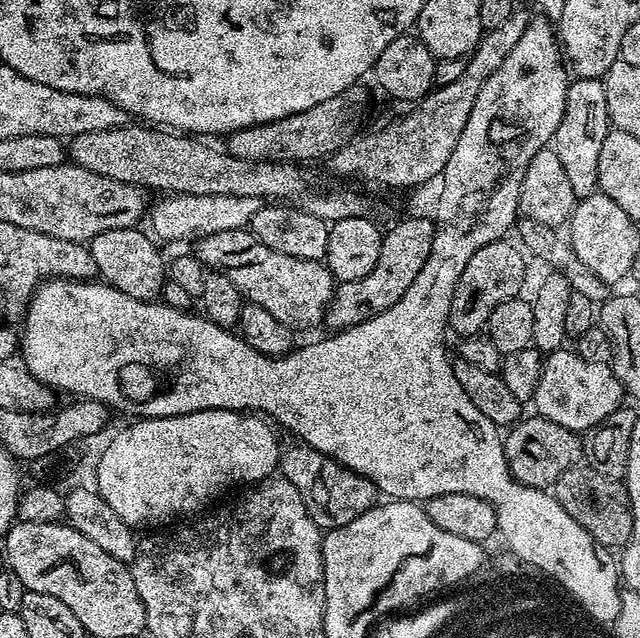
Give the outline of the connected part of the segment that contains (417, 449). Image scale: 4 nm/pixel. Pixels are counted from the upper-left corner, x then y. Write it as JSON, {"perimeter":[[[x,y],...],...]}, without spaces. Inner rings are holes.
{"perimeter":[[[547,18],[539,19],[529,19],[526,30],[522,34],[522,38],[518,38],[514,50],[510,50],[510,54],[506,54],[506,60],[502,62],[502,66],[498,66],[498,70],[494,70],[494,74],[490,74],[486,78],[482,90],[478,93],[478,99],[474,101],[474,110],[470,110],[470,118],[466,121],[466,127],[462,130],[462,138],[458,138],[458,146],[454,146],[454,154],[450,154],[450,162],[446,162],[442,179],[439,181],[439,184],[441,183],[440,201],[436,204],[436,216],[434,215],[436,233],[434,234],[434,242],[430,246],[430,258],[426,258],[426,266],[422,266],[422,270],[418,270],[418,278],[414,278],[414,282],[410,282],[406,294],[402,294],[402,298],[398,298],[398,302],[394,302],[394,306],[390,306],[390,310],[382,310],[382,314],[378,314],[358,326],[333,331],[328,334],[332,336],[318,341],[317,344],[308,344],[305,348],[293,347],[292,351],[286,356],[266,356],[258,350],[254,350],[254,346],[246,343],[243,336],[216,325],[208,320],[204,314],[196,316],[197,314],[192,312],[174,310],[170,305],[163,302],[130,298],[126,294],[122,294],[122,290],[111,288],[103,282],[52,278],[37,287],[26,305],[26,311],[23,313],[23,316],[25,315],[24,332],[22,328],[22,343],[19,345],[18,352],[21,357],[24,355],[22,364],[28,375],[33,380],[47,384],[49,388],[59,390],[61,393],[63,393],[62,391],[73,392],[73,397],[97,400],[107,404],[113,413],[125,412],[126,415],[132,416],[128,418],[153,420],[154,418],[170,418],[171,416],[181,416],[182,414],[201,412],[202,410],[234,410],[235,412],[251,413],[259,410],[273,425],[279,426],[281,424],[290,435],[296,436],[292,438],[295,438],[299,443],[306,444],[309,448],[326,454],[331,460],[336,460],[342,466],[357,472],[359,476],[366,477],[374,484],[377,493],[384,495],[385,492],[385,497],[417,502],[429,500],[438,494],[470,494],[474,498],[480,498],[491,504],[493,510],[495,510],[498,536],[499,539],[503,539],[505,545],[508,544],[514,551],[520,552],[522,558],[529,560],[530,566],[538,566],[546,569],[546,574],[560,576],[561,582],[568,584],[568,589],[576,592],[576,597],[584,600],[584,605],[587,608],[592,608],[595,616],[600,616],[600,620],[608,620],[608,616],[612,616],[616,611],[616,589],[622,583],[621,577],[618,575],[617,565],[614,560],[608,557],[611,555],[607,551],[598,547],[596,539],[590,534],[586,534],[586,530],[582,530],[582,526],[578,526],[578,522],[574,522],[574,518],[570,518],[570,514],[566,514],[566,510],[562,510],[562,506],[556,501],[555,495],[549,494],[542,488],[522,486],[511,476],[508,472],[508,463],[504,457],[504,441],[501,429],[492,424],[482,414],[481,410],[478,410],[477,406],[474,406],[474,403],[467,398],[465,391],[462,390],[461,383],[454,378],[452,373],[453,361],[450,357],[448,358],[448,348],[444,345],[444,331],[447,333],[450,328],[448,319],[450,318],[450,302],[454,302],[454,286],[458,286],[458,278],[462,278],[462,270],[466,270],[466,262],[470,262],[470,258],[474,258],[474,254],[478,254],[478,250],[482,250],[482,246],[490,246],[490,242],[503,240],[509,235],[507,232],[511,233],[513,231],[520,212],[520,187],[522,186],[526,166],[530,166],[530,158],[534,158],[534,154],[538,154],[538,150],[551,145],[552,136],[558,130],[558,122],[562,122],[562,114],[566,110],[566,90],[570,83],[570,72],[562,59],[562,45],[554,31],[553,21]]]}

